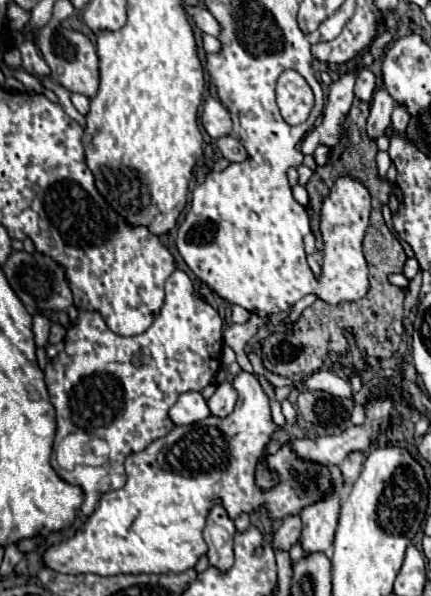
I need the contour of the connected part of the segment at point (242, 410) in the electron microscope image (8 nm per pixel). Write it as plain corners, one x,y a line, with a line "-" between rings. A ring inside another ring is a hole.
241,372
233,380
239,400
233,414
227,418
205,418
195,424
177,426
165,438
157,438
143,452
131,454
125,462
127,484
121,490
113,490
101,496
99,506
87,518
85,526
75,532
73,538
67,538
45,552
45,564
63,574
165,574
165,572
185,572
195,568
197,560
207,554
207,544
203,540
203,526
209,514
209,508
221,504
229,518
235,520
239,514
251,514
257,508
265,508
271,520
281,520
285,516
299,514
305,506
319,502
333,488
333,474
329,466
307,462
299,458
289,444
283,444
275,454
267,454
265,446
269,444
273,432
279,426
271,418
269,398
263,392
261,384
253,374
-
257,462
263,462
265,468
277,478
269,490
261,490
255,484

